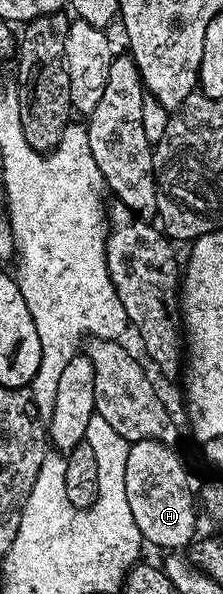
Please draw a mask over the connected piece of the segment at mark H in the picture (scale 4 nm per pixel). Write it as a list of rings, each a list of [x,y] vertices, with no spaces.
[[[160,440],[136,441],[131,443],[128,466],[124,466],[129,507],[132,518],[136,518],[136,526],[140,526],[143,541],[158,548],[170,548],[166,550],[182,550],[186,543],[189,545],[195,539],[194,527],[198,524],[199,512],[195,489],[194,492],[190,489],[190,476],[174,451],[171,445],[162,444]]]

